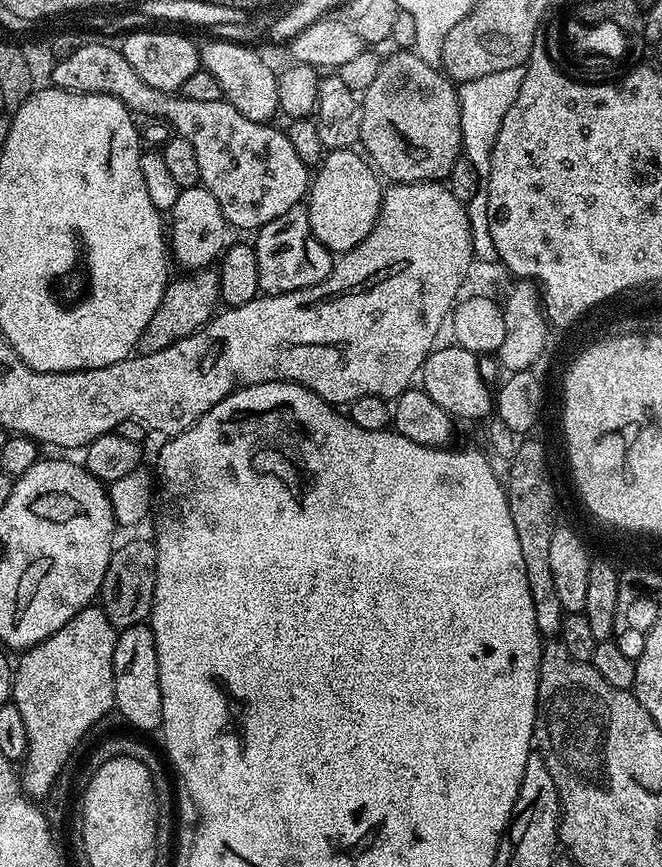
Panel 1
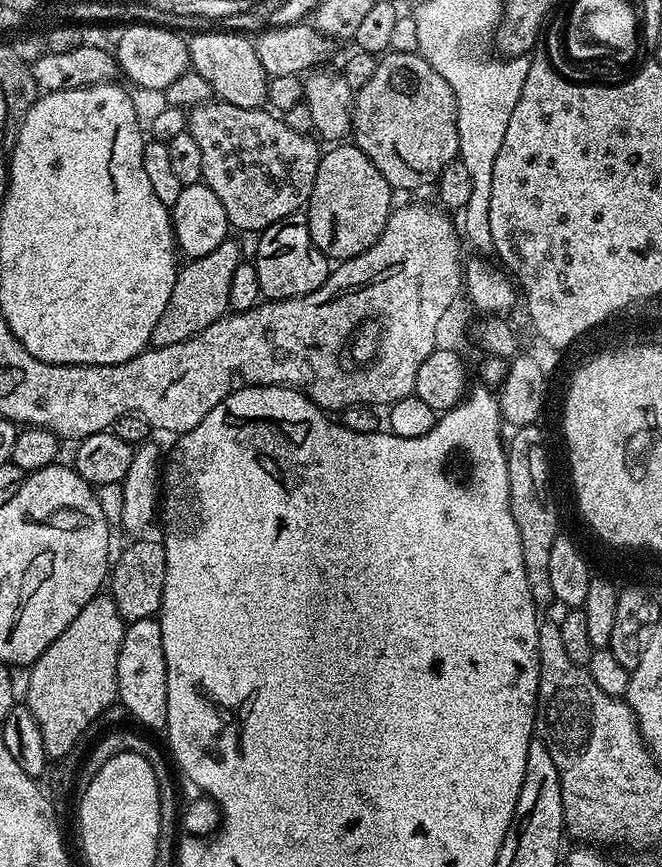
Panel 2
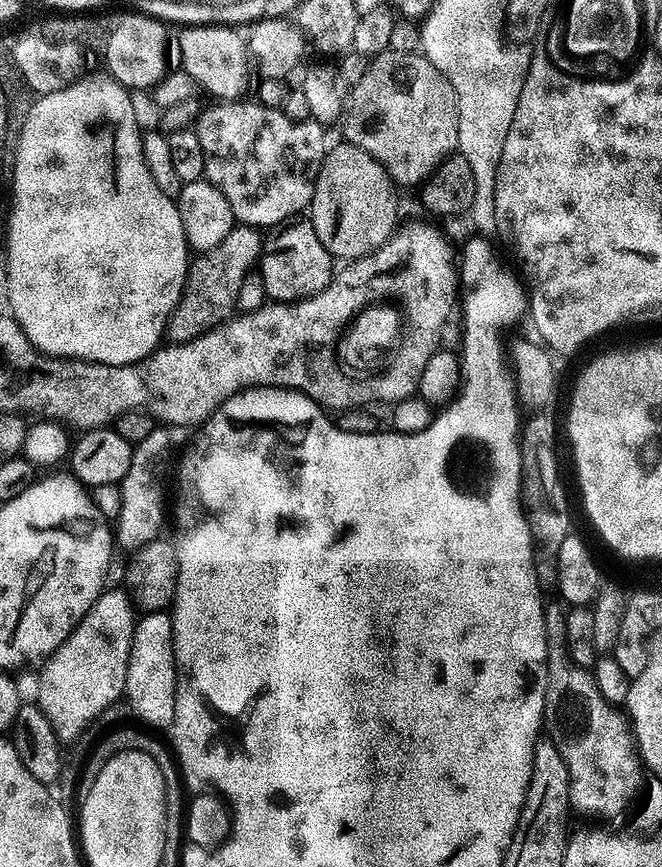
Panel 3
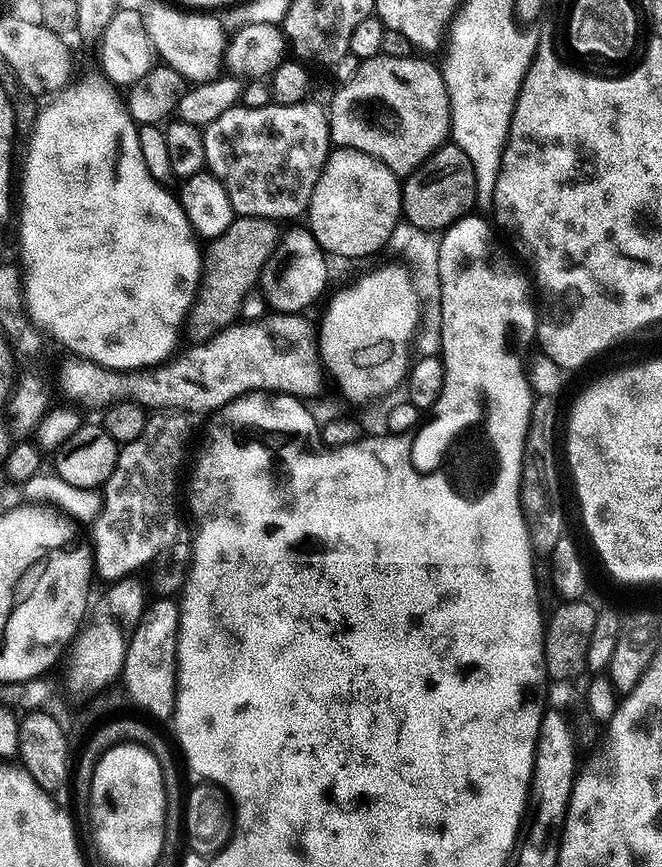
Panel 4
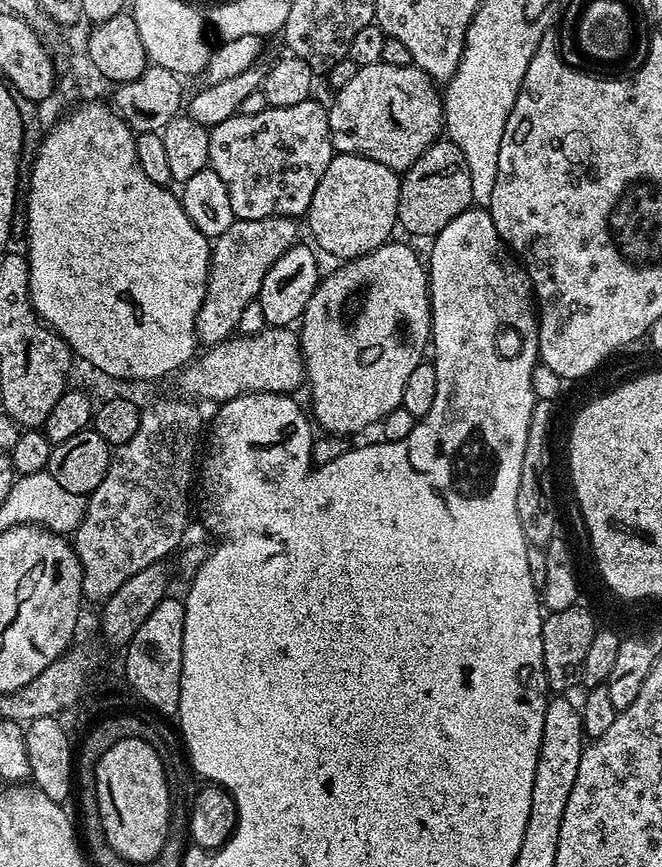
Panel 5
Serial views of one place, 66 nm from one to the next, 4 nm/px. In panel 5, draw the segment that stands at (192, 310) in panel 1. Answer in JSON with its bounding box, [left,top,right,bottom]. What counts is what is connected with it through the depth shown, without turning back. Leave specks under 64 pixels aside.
[196,216,297,345]

